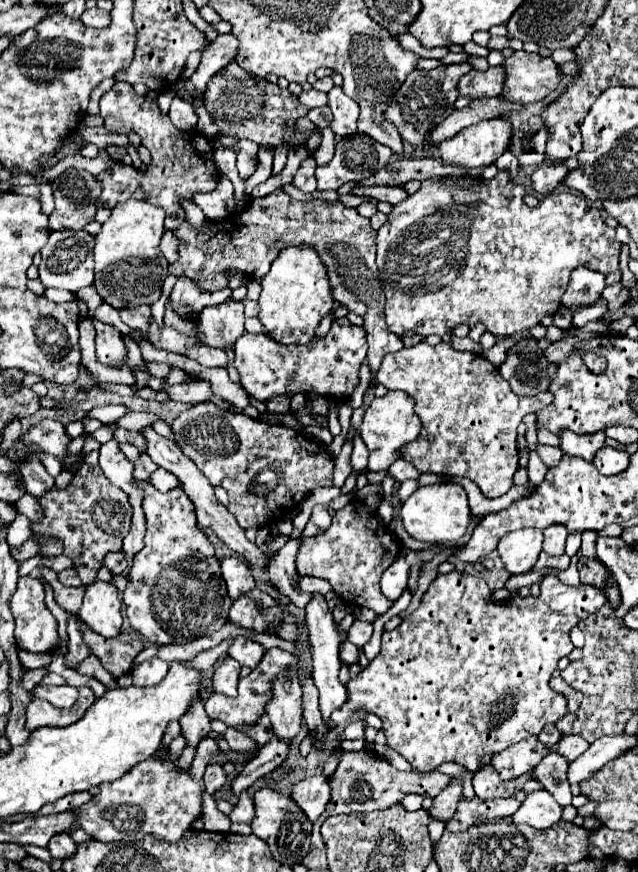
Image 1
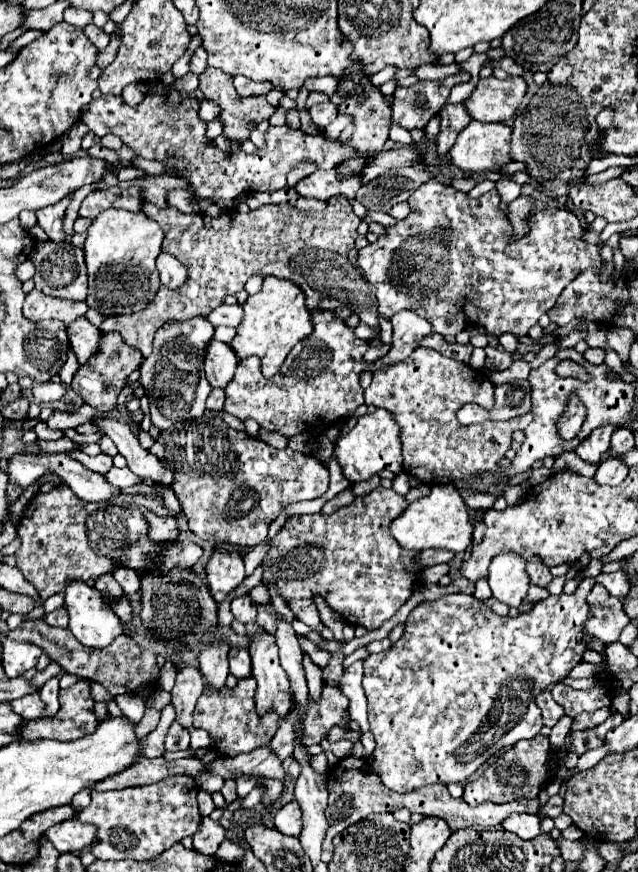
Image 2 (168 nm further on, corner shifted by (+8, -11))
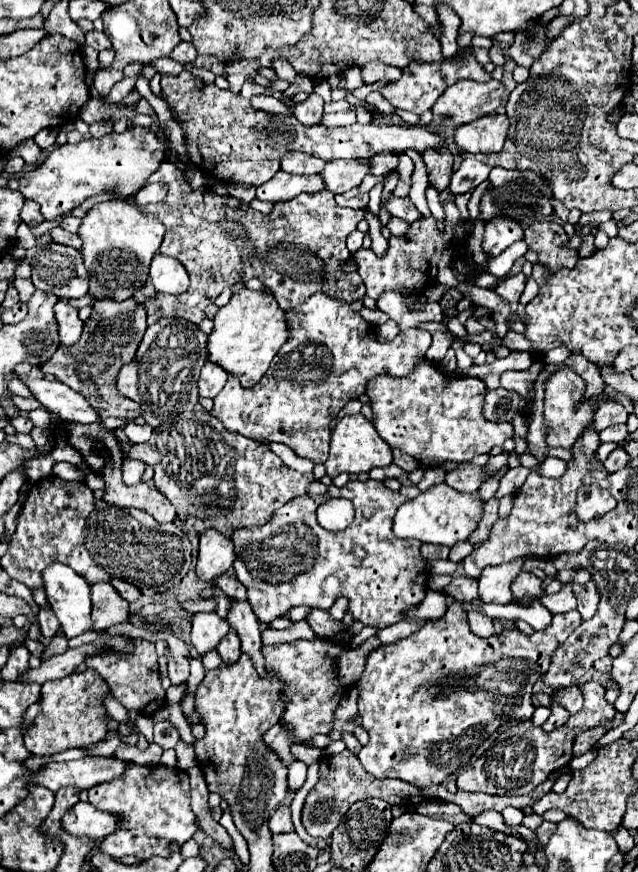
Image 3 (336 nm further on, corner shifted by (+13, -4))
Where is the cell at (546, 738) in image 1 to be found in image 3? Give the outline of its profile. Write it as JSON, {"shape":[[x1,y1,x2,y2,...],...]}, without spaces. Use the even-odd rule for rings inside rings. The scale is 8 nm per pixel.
{"shape":[[588,681,582,685,584,695,584,707,580,713,572,715,562,727,546,733,542,727,534,727,532,721,522,721,514,725,502,725,496,733,492,733,484,747,488,747,474,763,466,765,458,773,458,789,460,791,482,791,488,795,528,795,534,791,536,785,540,785,546,777,550,777,554,771,562,769,572,761,572,743,578,733,596,727,602,719,612,719,616,715,616,709,606,701,604,697,606,689,596,683]]}

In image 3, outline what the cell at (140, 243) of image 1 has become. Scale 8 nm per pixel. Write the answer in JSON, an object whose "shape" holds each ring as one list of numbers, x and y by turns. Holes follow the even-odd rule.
{"shape":[[112,199,106,203,94,205,86,213,86,217,82,219,78,237,82,239,82,257,90,275,92,299,110,297,114,301,124,301,146,285,150,261,164,237,164,225,152,215,142,215,136,207,130,207,124,199],[114,249,120,251,118,255,120,259,118,257,110,259,108,251,114,251]]}

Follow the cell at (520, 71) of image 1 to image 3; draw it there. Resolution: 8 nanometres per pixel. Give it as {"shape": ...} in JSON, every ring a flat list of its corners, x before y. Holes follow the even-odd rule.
{"shape":[[472,79,458,81,448,87,432,107,434,123,440,127,456,129,458,125,490,115,502,105,504,91,504,83,496,79,490,79,486,83]]}

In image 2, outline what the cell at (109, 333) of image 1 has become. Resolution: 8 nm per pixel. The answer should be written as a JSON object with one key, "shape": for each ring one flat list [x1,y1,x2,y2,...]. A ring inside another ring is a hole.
{"shape":[[81,316,67,326,67,336,79,364,83,364,87,362,87,358,91,358,91,354,95,354,101,332,85,316]]}

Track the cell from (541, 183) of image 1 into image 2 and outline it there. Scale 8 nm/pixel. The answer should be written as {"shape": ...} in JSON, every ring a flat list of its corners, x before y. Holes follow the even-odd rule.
{"shape":[[519,196,517,200,513,200,509,204,509,210,505,212,511,228,513,228,513,236,509,238,511,242,513,240,519,240,527,234,529,230,529,216,531,216,531,208,533,208,533,200,529,196]]}

